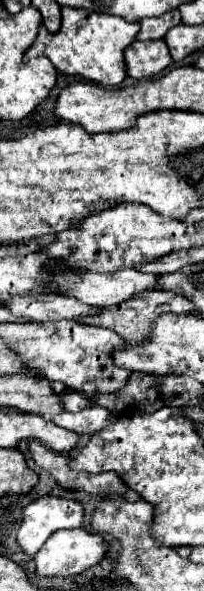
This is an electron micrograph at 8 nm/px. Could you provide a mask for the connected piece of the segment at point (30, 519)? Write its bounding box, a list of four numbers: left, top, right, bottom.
[17,496,83,556]

